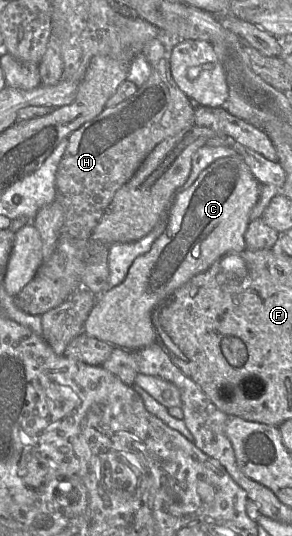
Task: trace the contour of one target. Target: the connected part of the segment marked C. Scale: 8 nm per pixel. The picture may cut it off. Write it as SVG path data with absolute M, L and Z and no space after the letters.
M238 154L219 158L207 166L187 189L176 196L163 233L153 242L148 252L133 261L124 281L97 297L85 322L83 334L128 351L136 351L155 343L152 313L156 306L192 277L207 270L221 256L246 249L244 235L260 191L261 184Z

